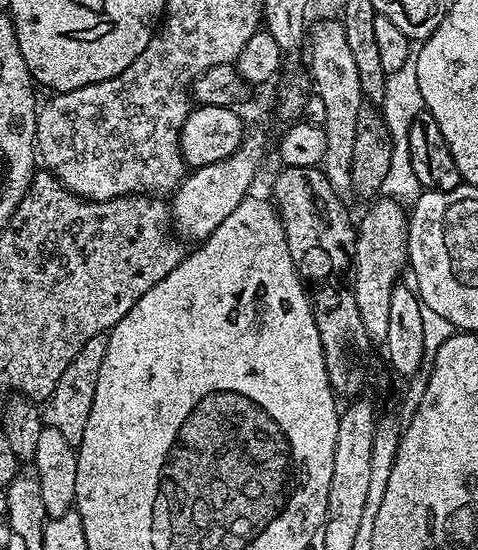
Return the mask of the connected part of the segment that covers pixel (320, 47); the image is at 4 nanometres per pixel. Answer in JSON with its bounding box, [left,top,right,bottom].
[309,17,365,193]

